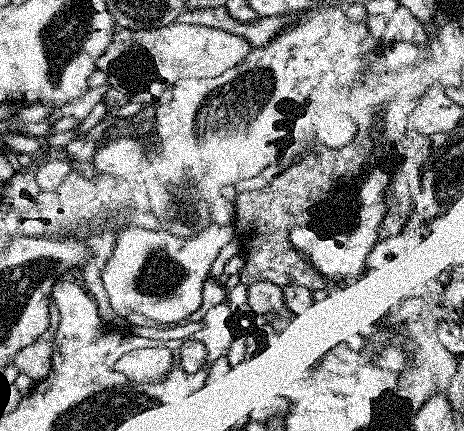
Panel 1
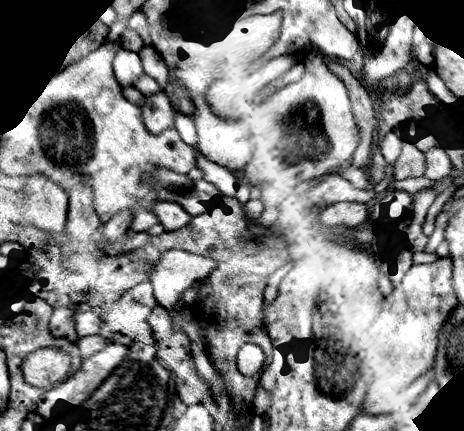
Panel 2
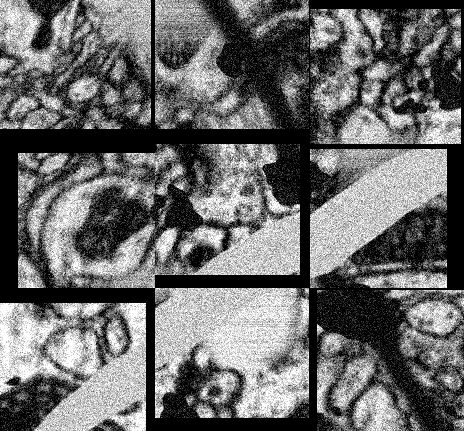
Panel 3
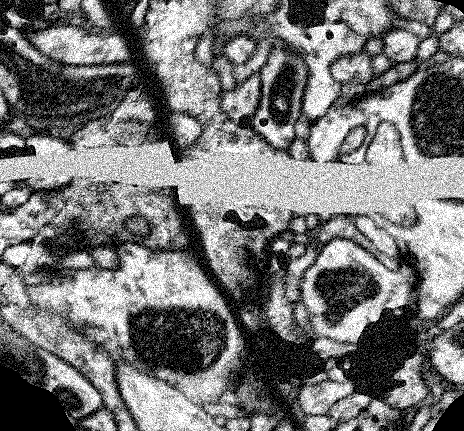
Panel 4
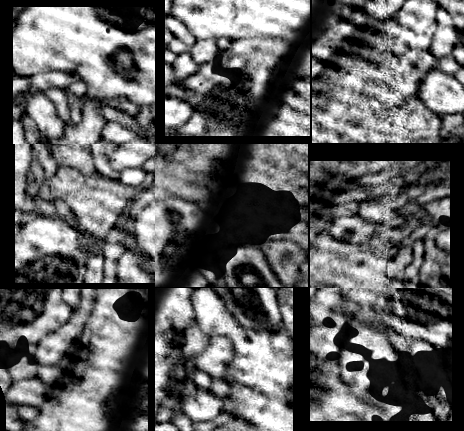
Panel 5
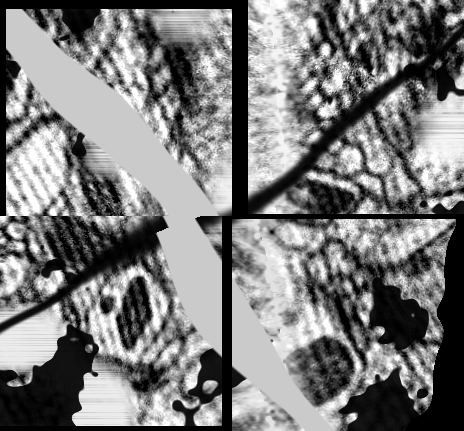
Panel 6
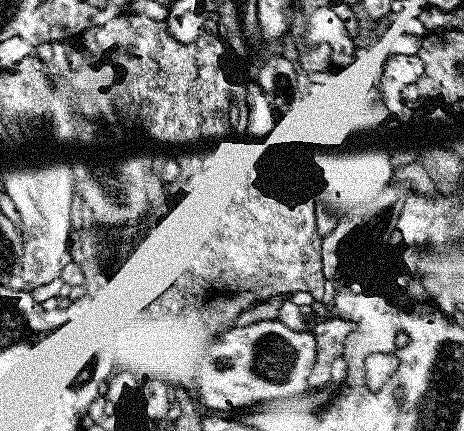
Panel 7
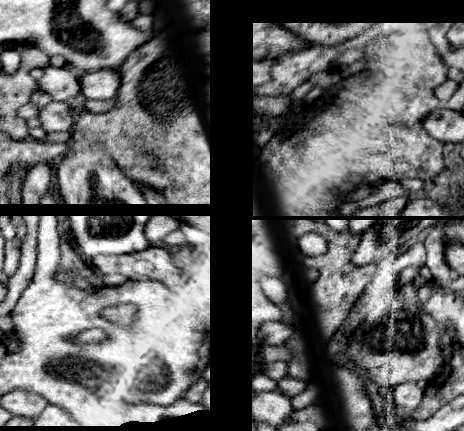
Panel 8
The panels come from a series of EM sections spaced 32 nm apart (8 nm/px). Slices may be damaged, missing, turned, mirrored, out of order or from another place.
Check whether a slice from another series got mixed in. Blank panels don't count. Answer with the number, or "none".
none

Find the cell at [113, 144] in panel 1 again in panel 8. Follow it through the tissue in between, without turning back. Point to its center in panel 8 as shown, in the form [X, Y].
[97, 85]

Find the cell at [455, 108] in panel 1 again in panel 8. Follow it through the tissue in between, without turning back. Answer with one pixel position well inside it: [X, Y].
[450, 127]

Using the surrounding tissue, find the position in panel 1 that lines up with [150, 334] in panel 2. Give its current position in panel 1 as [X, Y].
[408, 219]

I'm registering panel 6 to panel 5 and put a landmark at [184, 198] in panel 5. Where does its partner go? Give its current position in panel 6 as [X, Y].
[102, 284]

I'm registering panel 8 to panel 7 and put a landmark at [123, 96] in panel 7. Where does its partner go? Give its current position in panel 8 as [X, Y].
[360, 88]

